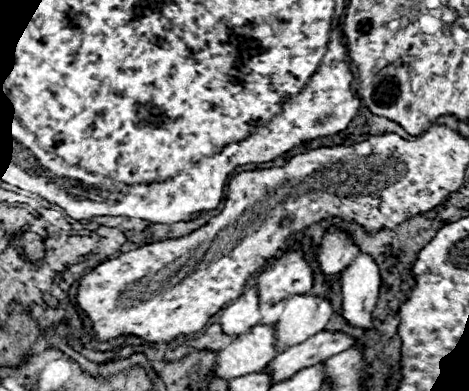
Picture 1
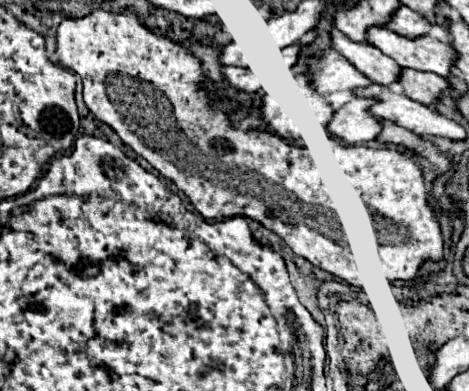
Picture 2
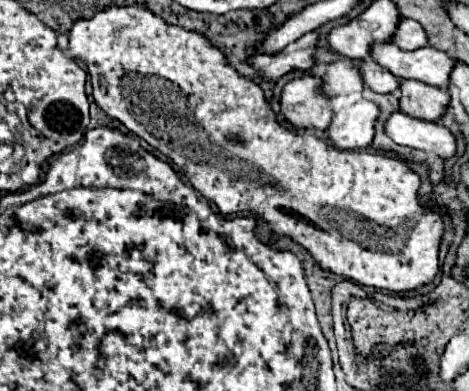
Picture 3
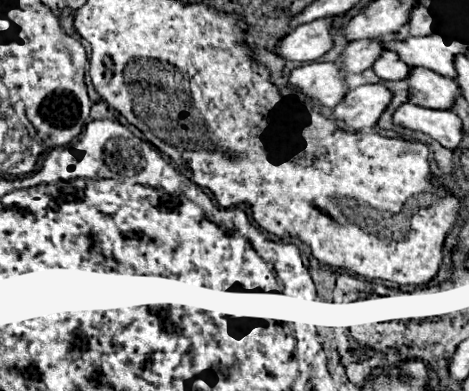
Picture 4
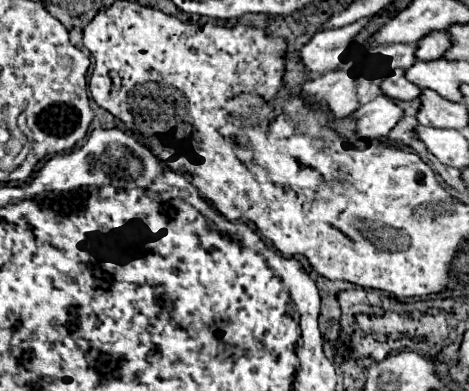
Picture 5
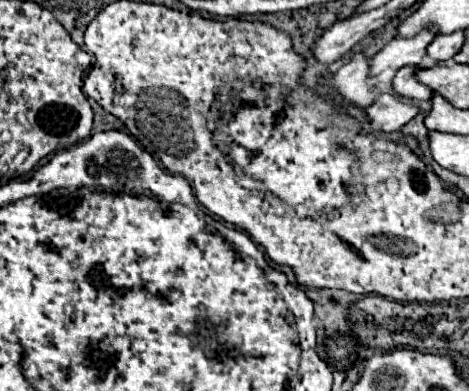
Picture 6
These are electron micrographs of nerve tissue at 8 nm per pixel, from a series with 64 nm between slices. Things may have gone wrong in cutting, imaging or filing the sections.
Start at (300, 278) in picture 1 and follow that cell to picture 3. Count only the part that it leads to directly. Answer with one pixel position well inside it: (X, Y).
(301, 104)

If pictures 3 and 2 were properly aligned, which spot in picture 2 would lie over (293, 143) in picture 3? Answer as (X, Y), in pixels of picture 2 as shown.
(286, 147)

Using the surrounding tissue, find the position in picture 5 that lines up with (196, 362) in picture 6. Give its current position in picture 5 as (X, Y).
(204, 362)

